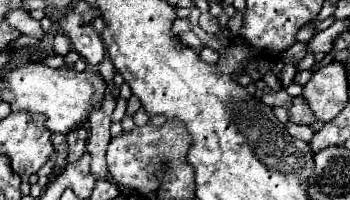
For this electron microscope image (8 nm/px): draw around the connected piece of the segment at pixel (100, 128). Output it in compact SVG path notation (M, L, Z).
M106 89L106 99L102 103L100 111L94 111L88 119L90 123L90 135L88 135L88 145L86 151L92 157L92 175L96 179L108 179L114 183L114 179L108 173L106 165L106 149L110 143L110 115L116 107L116 101L110 95L110 89Z

